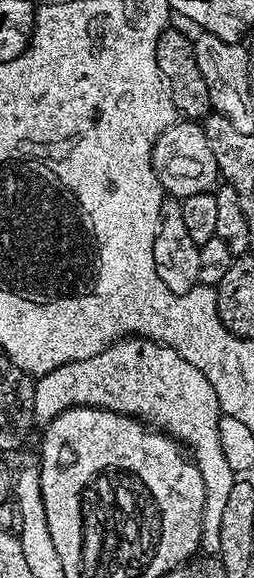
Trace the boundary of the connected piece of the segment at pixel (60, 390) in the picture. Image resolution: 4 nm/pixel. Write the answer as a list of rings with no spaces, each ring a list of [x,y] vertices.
[[[122,338],[114,346],[107,347],[103,352],[87,360],[68,362],[40,375],[36,379],[36,384],[35,419],[38,423],[48,424],[55,416],[59,416],[65,410],[72,410],[75,406],[94,406],[100,410],[110,410],[132,418],[140,418],[142,422],[168,434],[170,438],[180,443],[196,462],[199,474],[203,476],[205,507],[201,521],[200,549],[209,556],[218,553],[222,513],[225,511],[227,496],[233,491],[235,473],[231,465],[227,464],[222,442],[219,440],[219,420],[222,415],[219,396],[215,396],[215,388],[211,388],[207,376],[203,376],[203,372],[199,372],[195,364],[187,364],[187,360],[183,360],[183,356],[175,352],[175,348],[153,342],[150,338]]]

